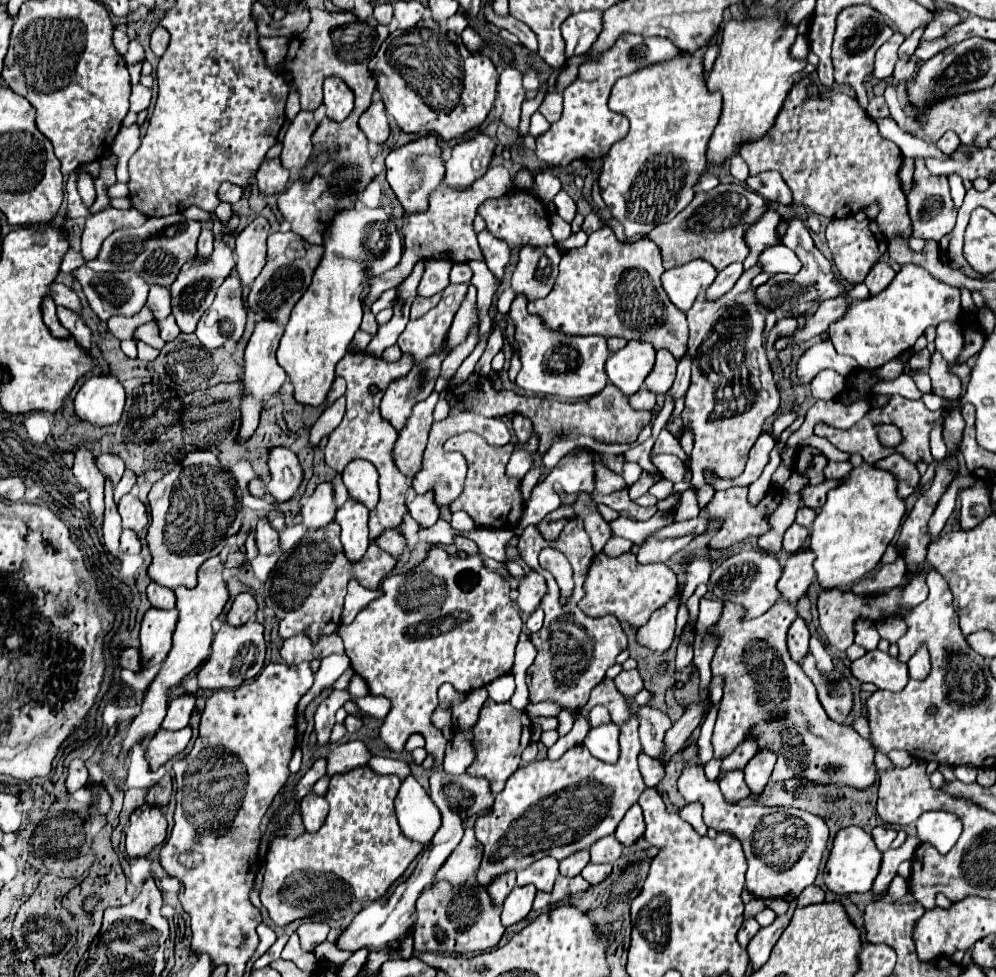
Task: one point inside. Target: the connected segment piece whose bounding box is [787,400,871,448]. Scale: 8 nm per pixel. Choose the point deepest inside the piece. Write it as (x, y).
(833, 414)

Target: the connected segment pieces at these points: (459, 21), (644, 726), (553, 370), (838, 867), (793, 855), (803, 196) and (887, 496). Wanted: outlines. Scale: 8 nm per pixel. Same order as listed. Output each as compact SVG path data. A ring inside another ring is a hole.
M455 14L455 16L451 16L451 18L445 22L445 26L447 26L449 30L453 30L455 34L461 34L461 32L469 26L469 18L463 16L463 14Z
M627 698L627 704L631 708L631 716L637 716L639 720L639 738L645 754L659 758L663 750L663 736L671 726L669 716L651 706L637 706L633 698Z
M519 294L515 296L509 318L515 324L515 342L521 356L521 372L517 374L517 386L543 396L561 396L565 400L589 398L603 390L607 384L605 362L609 358L607 342L603 336L565 336L561 332L551 332L543 322L529 314L528 300Z
M847 826L837 832L833 838L833 848L829 854L829 860L825 864L823 880L825 886L835 892L835 894L853 894L853 892L869 892L873 886L873 880L879 872L881 864L881 852L875 848L875 842L869 832L857 828L857 826Z
M689 740L689 744L681 752L685 768L677 780L677 790L687 802L703 804L707 826L719 832L721 830L731 832L743 844L743 852L747 858L745 890L759 900L767 900L767 898L783 898L787 894L799 894L803 888L811 886L817 876L821 856L829 838L829 830L823 818L797 808L727 804L723 800L719 786L715 782L709 782L703 774L703 768L695 762L697 754L699 754L697 742Z
M801 78L787 94L787 100L775 120L775 126L761 140L741 146L739 154L747 162L749 174L777 170L783 176L785 184L791 188L795 206L805 206L819 216L835 220L855 216L859 210L877 204L879 214L875 216L875 222L887 238L909 238L912 235L907 200L905 196L901 196L899 184L899 166L903 162L903 154L895 142L879 134L873 118L869 118L865 110L857 106L857 98L851 98L847 94L833 94L829 98L821 98L815 82L811 78Z
M871 464L853 468L845 482L827 494L827 502L811 526L809 550L815 554L813 568L819 586L823 590L849 586L875 570L887 544L893 540L903 514L905 502L897 498L893 474Z

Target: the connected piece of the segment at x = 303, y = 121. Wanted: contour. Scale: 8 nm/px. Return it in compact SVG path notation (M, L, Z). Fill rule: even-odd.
M299 112L295 120L291 122L285 138L283 138L283 152L281 152L281 164L291 170L291 168L303 168L313 152L311 144L311 134L315 132L317 122L313 118L313 112Z

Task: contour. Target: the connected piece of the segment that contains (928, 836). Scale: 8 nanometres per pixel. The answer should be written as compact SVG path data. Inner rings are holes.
M925 812L917 820L917 838L947 854L961 836L961 820L951 812Z

